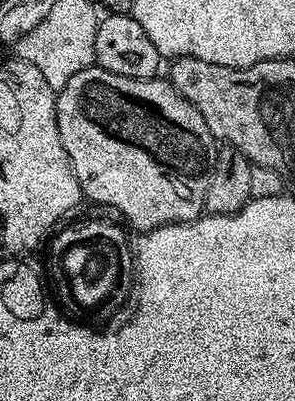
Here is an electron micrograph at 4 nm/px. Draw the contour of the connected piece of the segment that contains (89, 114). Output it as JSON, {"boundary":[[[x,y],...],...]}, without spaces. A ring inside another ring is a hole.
{"boundary":[[[95,65],[76,73],[76,77],[72,77],[72,81],[68,81],[68,85],[64,85],[64,89],[57,92],[56,98],[58,101],[56,121],[60,129],[60,141],[64,141],[64,153],[68,153],[68,161],[76,173],[76,181],[80,181],[80,189],[87,200],[91,199],[94,203],[103,203],[104,206],[119,211],[138,233],[145,233],[169,223],[190,223],[203,214],[210,171],[214,167],[214,158],[218,155],[219,144],[208,129],[208,125],[204,125],[204,117],[200,117],[197,109],[170,84],[169,78],[120,77],[120,73],[108,73],[103,67]]]}

